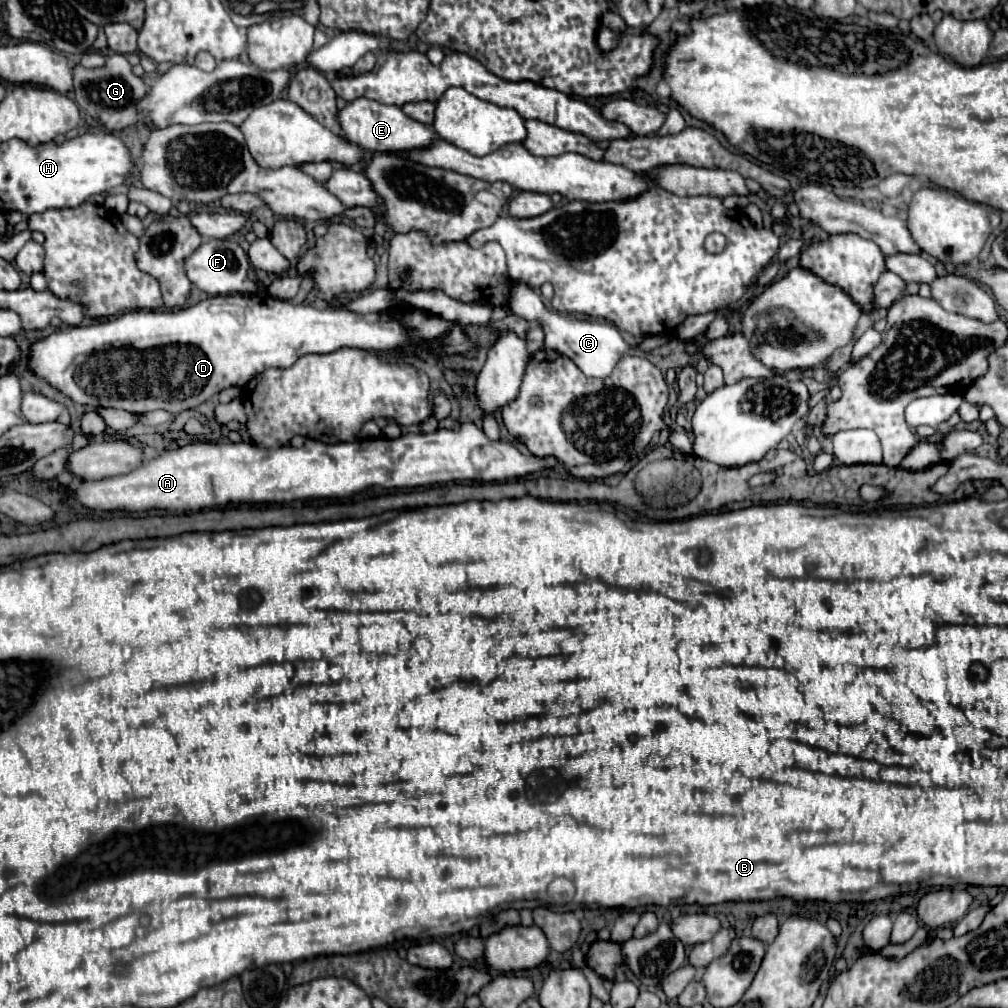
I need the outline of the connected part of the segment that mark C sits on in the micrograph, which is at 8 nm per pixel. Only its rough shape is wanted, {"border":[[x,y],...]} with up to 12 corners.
{"border":[[523,283],[515,315],[535,321],[545,347],[587,377],[607,377],[629,349],[613,324],[547,311]]}

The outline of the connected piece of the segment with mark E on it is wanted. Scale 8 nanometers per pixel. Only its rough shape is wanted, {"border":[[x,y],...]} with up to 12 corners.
{"border":[[359,97],[337,113],[369,151],[409,151],[437,139],[399,107]]}

